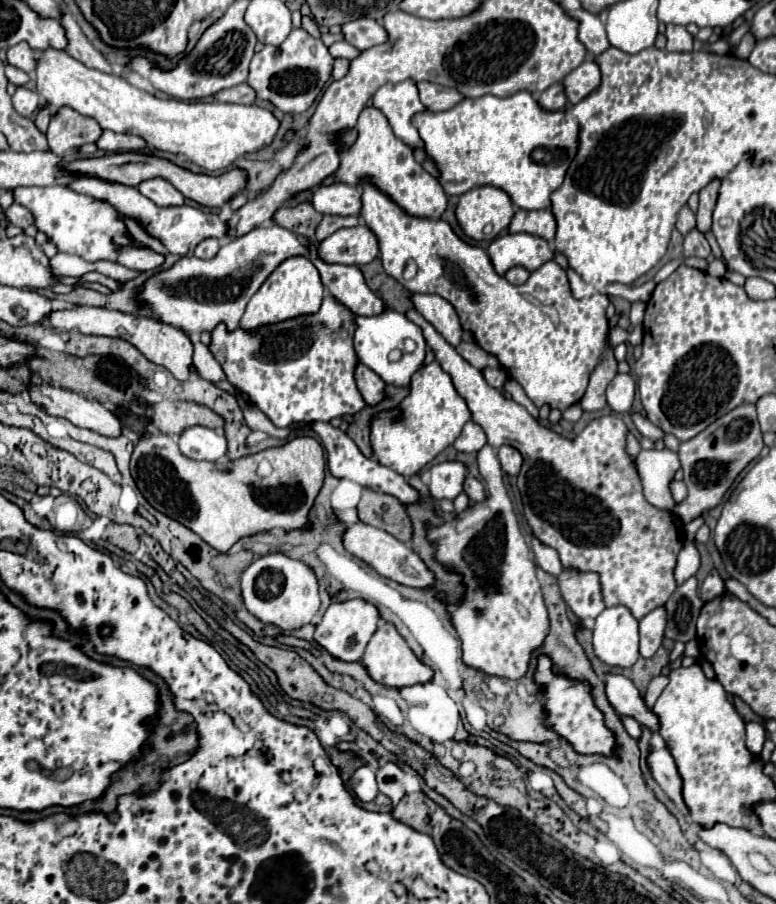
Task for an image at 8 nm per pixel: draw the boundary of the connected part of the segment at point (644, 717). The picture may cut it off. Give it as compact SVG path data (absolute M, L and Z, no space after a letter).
M606 675L606 695L612 707L620 715L634 717L638 723L648 727L650 731L660 731L658 715L646 705L638 687L624 675Z

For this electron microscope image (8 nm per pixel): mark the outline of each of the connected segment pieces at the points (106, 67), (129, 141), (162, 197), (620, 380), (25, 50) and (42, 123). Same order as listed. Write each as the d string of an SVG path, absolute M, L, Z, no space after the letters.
M64 13L64 19L62 19L62 25L64 29L68 31L68 55L72 55L74 59L78 59L80 63L84 63L86 67L92 67L92 69L98 69L102 73L112 73L112 67L110 63L104 59L104 55L100 51L96 51L92 47L92 43L84 37L84 33L80 31L78 23L74 21L74 17L70 13Z
M104 131L100 141L96 143L98 149L108 153L124 153L124 151L142 151L146 147L146 141L136 135L122 135L114 131Z
M150 179L140 183L138 191L148 197L150 201L154 201L158 207L180 207L184 205L184 197L182 193L172 187L166 179Z
M618 373L612 383L606 389L606 397L608 397L608 405L616 411L616 413L626 413L632 409L632 401L634 401L634 393L636 393L636 385L634 379L630 375L622 375Z
M24 41L16 43L14 47L8 47L8 57L6 59L8 59L8 65L14 65L14 67L26 71L26 73L34 71L36 65L38 65L36 51L30 49L30 45L24 43Z
M44 103L42 107L40 107L40 111L38 111L38 115L36 115L36 119L34 119L34 123L36 123L36 127L40 129L40 131L46 131L46 127L48 127L48 121L50 121L50 105L48 103Z

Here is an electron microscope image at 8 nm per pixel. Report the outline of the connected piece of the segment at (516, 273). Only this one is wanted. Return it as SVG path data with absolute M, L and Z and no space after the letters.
M512 267L504 277L506 277L510 283L514 283L514 285L522 285L522 283L528 281L530 273L528 273L524 267Z

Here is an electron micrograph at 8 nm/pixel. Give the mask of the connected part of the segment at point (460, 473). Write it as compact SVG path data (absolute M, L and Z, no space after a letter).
M444 461L430 467L430 495L434 499L456 499L462 493L466 467L458 461Z

